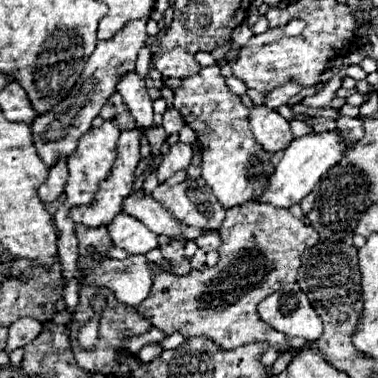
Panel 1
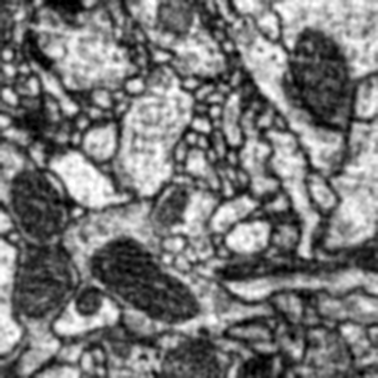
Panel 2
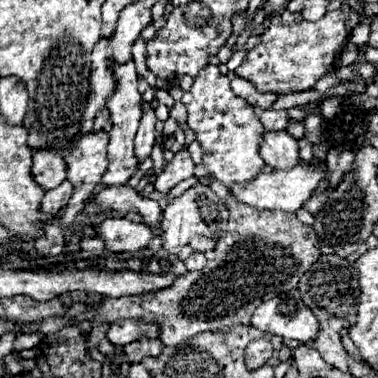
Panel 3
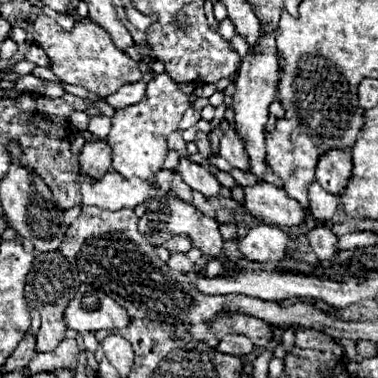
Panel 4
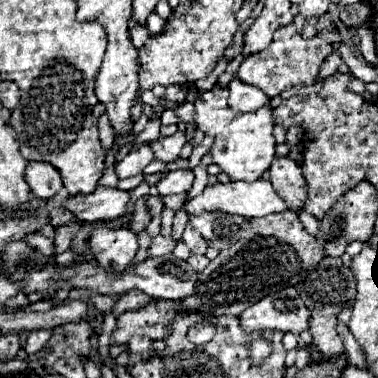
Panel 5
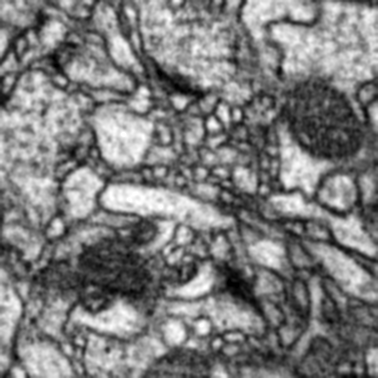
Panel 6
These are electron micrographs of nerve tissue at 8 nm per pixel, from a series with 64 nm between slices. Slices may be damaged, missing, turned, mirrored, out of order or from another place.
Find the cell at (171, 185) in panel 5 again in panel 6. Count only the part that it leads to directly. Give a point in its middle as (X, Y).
(203, 191)

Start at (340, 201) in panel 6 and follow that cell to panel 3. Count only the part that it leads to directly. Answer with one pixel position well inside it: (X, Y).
(49, 165)

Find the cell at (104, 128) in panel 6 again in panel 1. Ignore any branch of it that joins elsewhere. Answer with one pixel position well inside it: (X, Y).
(238, 169)

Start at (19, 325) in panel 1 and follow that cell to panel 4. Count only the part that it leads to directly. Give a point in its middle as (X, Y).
(367, 350)

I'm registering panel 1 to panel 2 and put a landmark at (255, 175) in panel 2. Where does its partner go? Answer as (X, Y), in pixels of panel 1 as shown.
(121, 173)

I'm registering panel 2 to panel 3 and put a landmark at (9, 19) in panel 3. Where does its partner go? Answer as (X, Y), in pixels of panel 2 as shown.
(376, 21)

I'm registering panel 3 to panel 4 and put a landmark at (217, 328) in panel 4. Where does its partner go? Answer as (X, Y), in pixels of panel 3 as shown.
(161, 329)

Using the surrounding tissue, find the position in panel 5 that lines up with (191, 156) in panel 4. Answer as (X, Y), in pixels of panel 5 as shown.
(182, 158)

